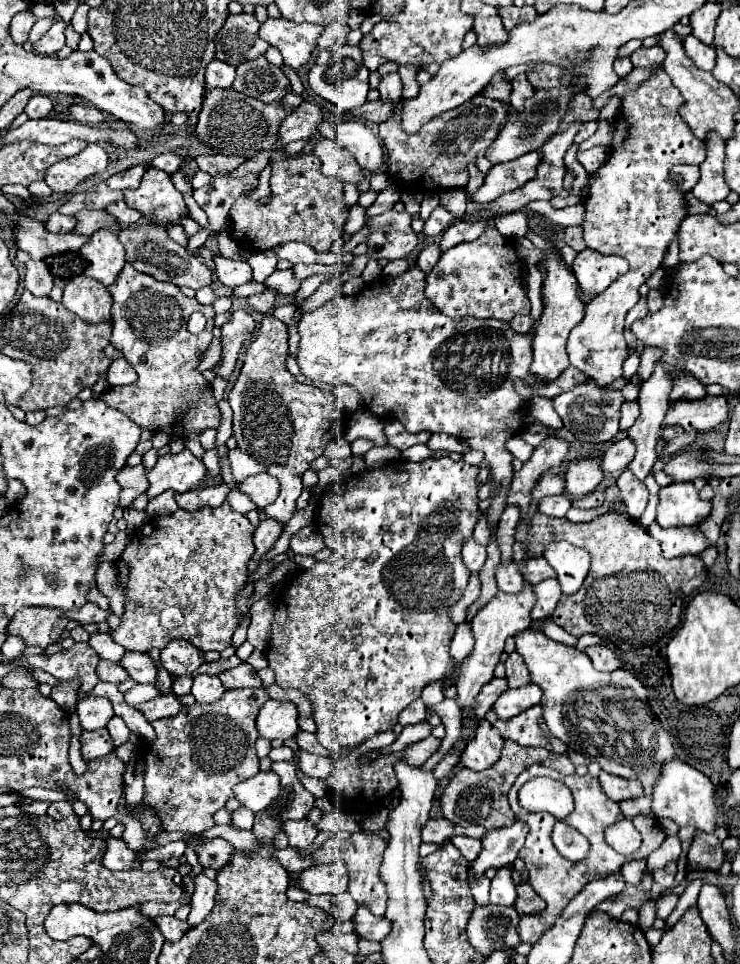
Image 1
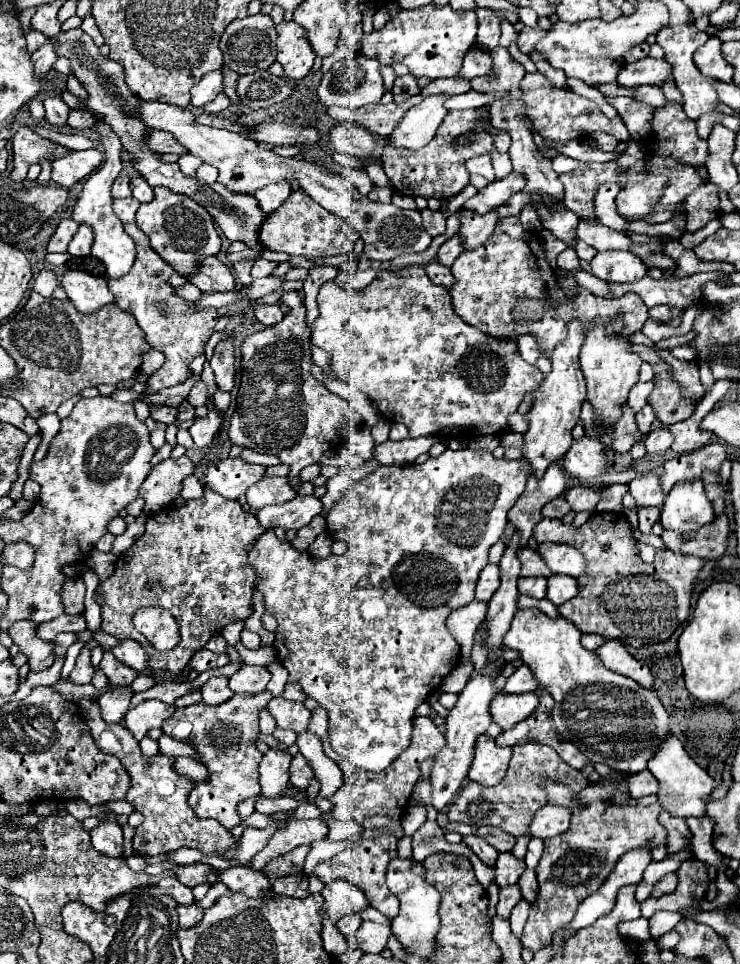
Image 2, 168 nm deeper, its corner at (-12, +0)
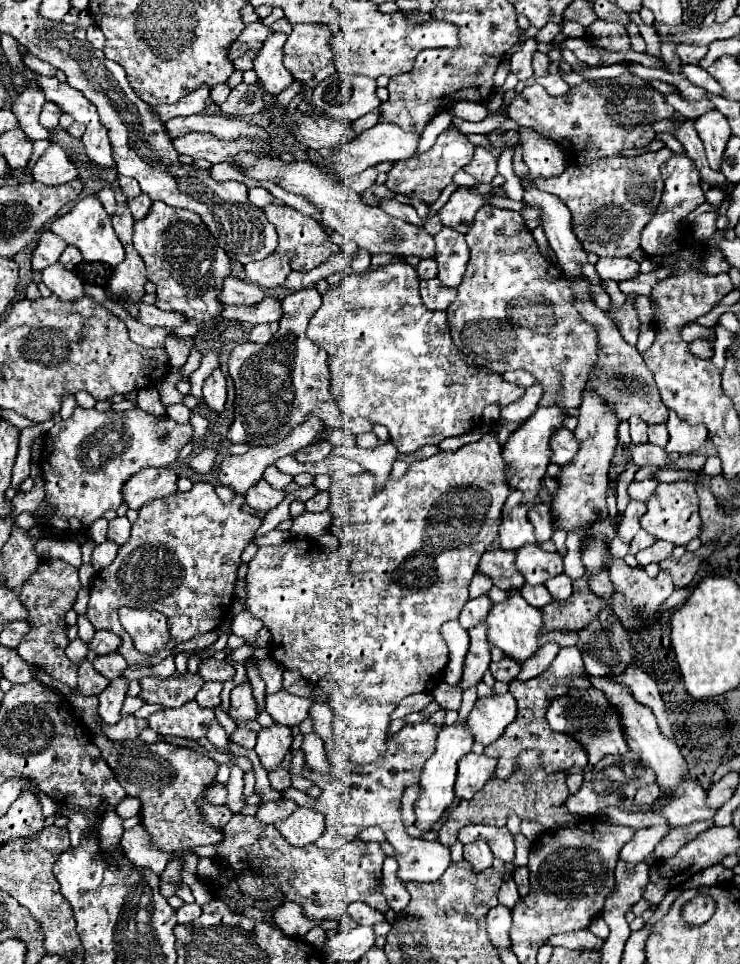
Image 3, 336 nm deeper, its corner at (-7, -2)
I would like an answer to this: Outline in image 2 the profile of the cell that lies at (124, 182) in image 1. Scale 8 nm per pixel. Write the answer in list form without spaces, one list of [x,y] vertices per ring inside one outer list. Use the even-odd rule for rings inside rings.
[[[136,176],[136,178],[132,178],[132,196],[134,196],[136,200],[140,200],[142,204],[146,204],[146,202],[152,202],[154,192],[152,192],[152,188],[148,186],[148,182],[144,182],[144,178]]]

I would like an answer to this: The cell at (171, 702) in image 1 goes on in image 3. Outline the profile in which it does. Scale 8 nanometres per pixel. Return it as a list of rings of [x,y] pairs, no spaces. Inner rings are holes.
[[[133,714],[121,718],[115,726],[103,726],[103,732],[107,732],[107,738],[111,740],[135,740],[141,730],[149,728],[149,720],[145,718],[137,718]]]

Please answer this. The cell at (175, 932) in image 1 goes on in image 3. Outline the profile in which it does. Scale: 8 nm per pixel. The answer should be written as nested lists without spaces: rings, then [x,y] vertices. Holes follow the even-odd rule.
[[[183,904],[177,910],[177,922],[179,924],[189,924],[191,920],[197,920],[201,916],[201,906],[199,904]]]

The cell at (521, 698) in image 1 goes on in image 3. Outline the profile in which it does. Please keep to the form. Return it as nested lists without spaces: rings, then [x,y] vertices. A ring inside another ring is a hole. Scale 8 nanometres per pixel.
[[[507,692],[489,698],[477,698],[467,722],[471,724],[471,732],[475,732],[475,740],[489,746],[503,734],[503,730],[515,720],[515,716],[517,700]]]

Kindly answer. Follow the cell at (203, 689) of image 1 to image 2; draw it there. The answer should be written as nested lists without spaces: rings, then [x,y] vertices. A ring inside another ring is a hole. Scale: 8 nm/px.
[[[218,676],[218,678],[210,678],[202,690],[200,690],[202,698],[206,704],[222,704],[226,700],[230,700],[234,696],[234,692],[228,688],[228,678],[226,676]]]

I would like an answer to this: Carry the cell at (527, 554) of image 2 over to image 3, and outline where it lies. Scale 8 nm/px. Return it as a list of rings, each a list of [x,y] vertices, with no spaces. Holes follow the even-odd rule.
[[[489,550],[479,562],[479,570],[493,578],[493,584],[501,590],[519,590],[525,584],[523,574],[515,566],[515,552]]]

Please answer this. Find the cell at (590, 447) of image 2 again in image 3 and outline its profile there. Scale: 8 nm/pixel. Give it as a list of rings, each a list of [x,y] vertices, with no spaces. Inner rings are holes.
[[[561,428],[559,432],[555,432],[555,440],[551,440],[551,448],[553,448],[553,464],[557,464],[557,466],[565,466],[565,464],[569,464],[573,458],[575,458],[575,454],[579,452],[579,440],[575,438],[575,434],[573,432],[569,432],[567,428]]]

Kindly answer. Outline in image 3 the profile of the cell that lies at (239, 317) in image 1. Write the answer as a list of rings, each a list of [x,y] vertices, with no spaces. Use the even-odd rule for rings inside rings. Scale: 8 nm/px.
[[[217,366],[211,376],[205,380],[203,384],[203,402],[215,410],[215,412],[221,412],[223,406],[225,406],[225,396],[227,396],[227,390],[225,390],[225,376],[221,374],[221,368]]]

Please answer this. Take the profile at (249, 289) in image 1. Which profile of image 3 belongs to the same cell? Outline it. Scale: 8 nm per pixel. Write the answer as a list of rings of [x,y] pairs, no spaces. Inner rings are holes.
[[[311,288],[297,290],[289,294],[281,306],[283,306],[283,316],[279,320],[279,330],[277,334],[267,342],[267,344],[253,344],[253,342],[243,342],[237,344],[229,356],[229,374],[235,382],[235,418],[233,424],[229,426],[227,440],[233,444],[249,444],[249,446],[273,446],[279,440],[287,438],[293,428],[297,428],[303,420],[317,416],[323,424],[323,430],[335,430],[335,428],[345,428],[349,422],[349,416],[343,416],[339,412],[339,404],[335,404],[335,396],[331,396],[331,372],[327,368],[327,352],[317,348],[311,340],[307,340],[307,324],[313,316],[313,312],[321,304],[321,294]]]

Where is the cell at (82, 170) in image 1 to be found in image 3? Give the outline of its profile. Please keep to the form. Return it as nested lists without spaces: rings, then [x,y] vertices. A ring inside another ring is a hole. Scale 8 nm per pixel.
[[[51,144],[33,168],[33,178],[49,186],[67,184],[77,176],[79,176],[77,164],[69,160],[67,152],[59,144]]]

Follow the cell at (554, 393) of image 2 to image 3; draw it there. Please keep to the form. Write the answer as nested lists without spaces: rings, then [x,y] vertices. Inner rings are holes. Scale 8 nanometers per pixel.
[[[551,404],[551,406],[537,406],[537,410],[523,422],[519,424],[519,428],[509,436],[505,448],[503,448],[503,456],[507,458],[509,466],[513,466],[513,470],[509,472],[509,478],[507,482],[517,488],[517,490],[523,490],[525,494],[525,500],[531,502],[535,500],[537,492],[539,492],[539,486],[541,486],[541,478],[545,476],[547,472],[547,466],[551,462],[551,436],[563,428],[563,422],[565,422],[567,414],[565,414],[565,408],[561,408],[559,404]]]

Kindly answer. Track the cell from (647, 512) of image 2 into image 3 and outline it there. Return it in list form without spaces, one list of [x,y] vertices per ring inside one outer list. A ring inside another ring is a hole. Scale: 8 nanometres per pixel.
[[[641,528],[641,530],[637,532],[637,536],[633,538],[633,542],[631,542],[631,554],[637,554],[637,552],[649,548],[653,542],[655,542],[655,538],[653,538],[647,530]]]

